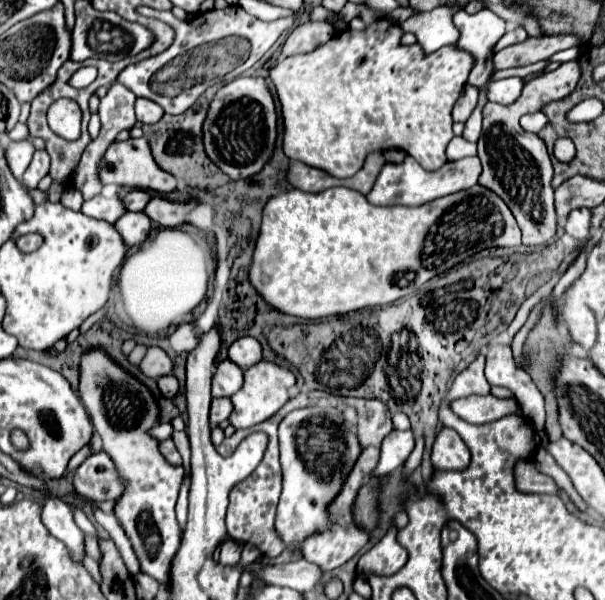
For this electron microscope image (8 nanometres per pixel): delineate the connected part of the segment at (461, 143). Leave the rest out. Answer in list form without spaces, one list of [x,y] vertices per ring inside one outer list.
[[[454,137],[446,148],[448,161],[455,161],[467,156],[477,155],[477,144],[466,141],[464,137]]]

